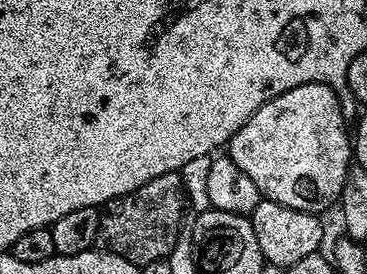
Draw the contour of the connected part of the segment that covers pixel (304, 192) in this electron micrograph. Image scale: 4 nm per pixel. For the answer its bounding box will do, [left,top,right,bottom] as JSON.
[227,82,351,213]

